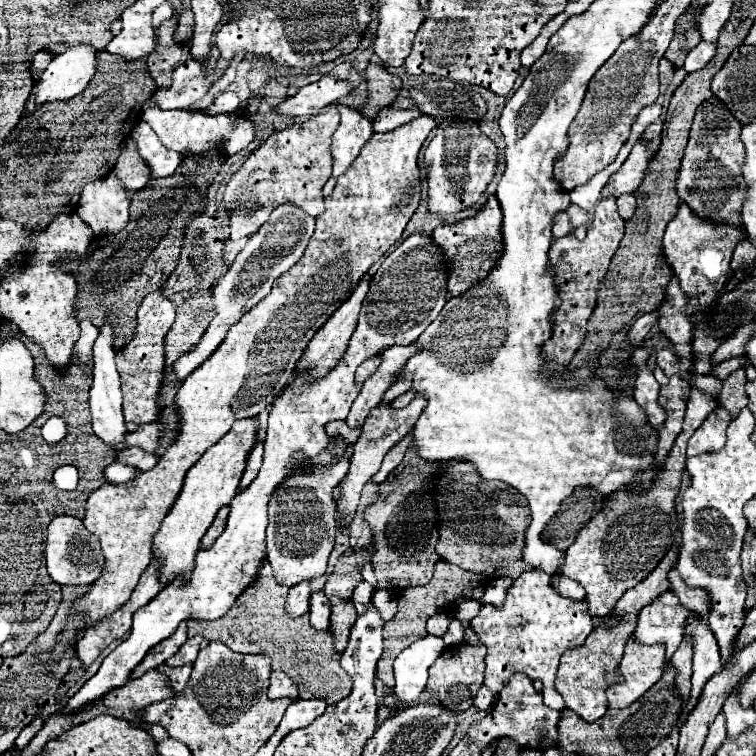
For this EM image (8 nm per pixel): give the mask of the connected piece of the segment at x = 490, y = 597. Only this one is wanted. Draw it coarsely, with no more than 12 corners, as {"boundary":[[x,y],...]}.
{"boundary":[[496,578],[488,588],[482,604],[500,606],[510,578]]}

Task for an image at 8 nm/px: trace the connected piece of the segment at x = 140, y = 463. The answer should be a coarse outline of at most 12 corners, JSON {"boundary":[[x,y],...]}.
{"boundary":[[140,446],[118,452],[118,460],[138,470],[152,470],[158,456]]}

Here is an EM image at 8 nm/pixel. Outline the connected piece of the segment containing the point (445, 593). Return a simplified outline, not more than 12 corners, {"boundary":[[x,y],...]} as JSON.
{"boundary":[[446,560],[422,588],[398,596],[384,626],[376,676],[394,686],[394,658],[426,636],[426,620],[452,614],[486,574]]}

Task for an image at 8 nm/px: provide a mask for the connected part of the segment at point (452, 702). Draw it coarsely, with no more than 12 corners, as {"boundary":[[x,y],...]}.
{"boundary":[[462,642],[430,666],[430,696],[472,708],[484,682],[486,646]]}

